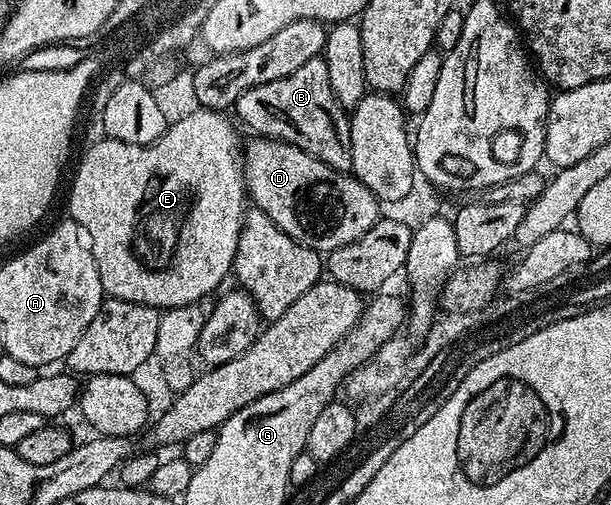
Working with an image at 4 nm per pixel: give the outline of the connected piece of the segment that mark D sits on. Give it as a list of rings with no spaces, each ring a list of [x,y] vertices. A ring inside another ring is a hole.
[[[263,137],[252,139],[244,147],[246,190],[253,206],[268,213],[288,237],[319,253],[329,253],[356,241],[378,223],[379,199],[353,174],[339,174],[294,144]],[[337,203],[338,227],[329,223]]]

